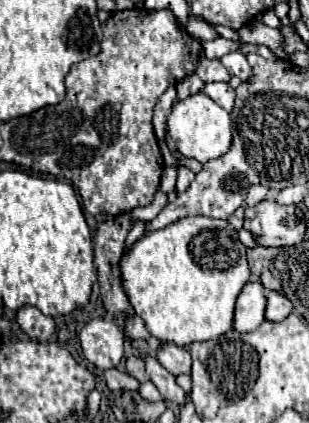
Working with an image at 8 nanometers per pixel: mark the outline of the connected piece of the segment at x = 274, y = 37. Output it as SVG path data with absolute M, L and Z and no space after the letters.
M262 21L256 23L256 27L240 27L238 31L238 37L242 43L256 43L256 45L266 45L274 55L278 57L286 57L286 51L284 51L284 37L280 33L280 29L272 29L268 25L264 25Z

